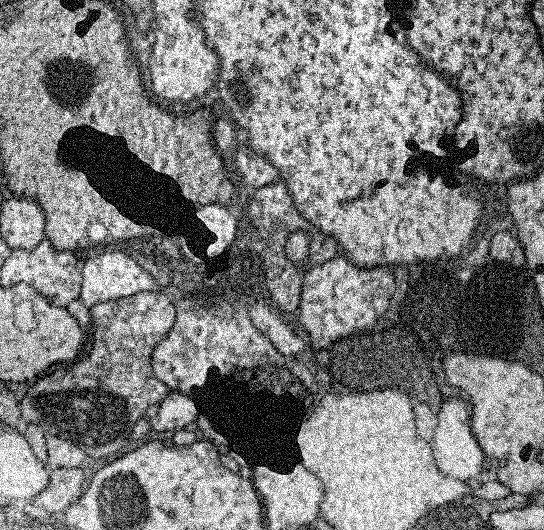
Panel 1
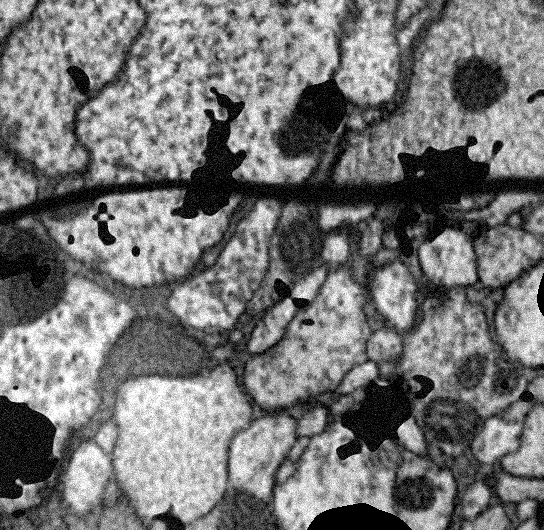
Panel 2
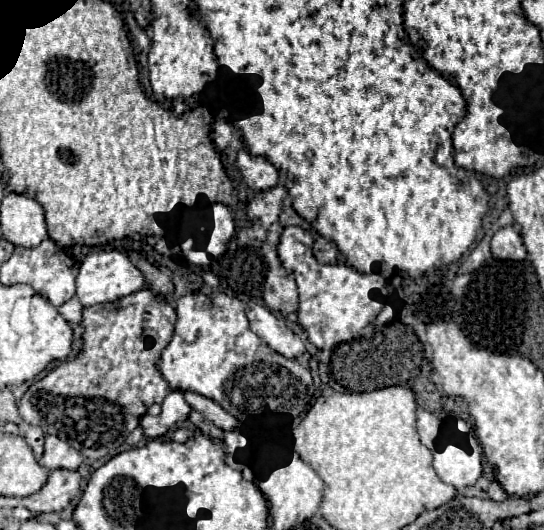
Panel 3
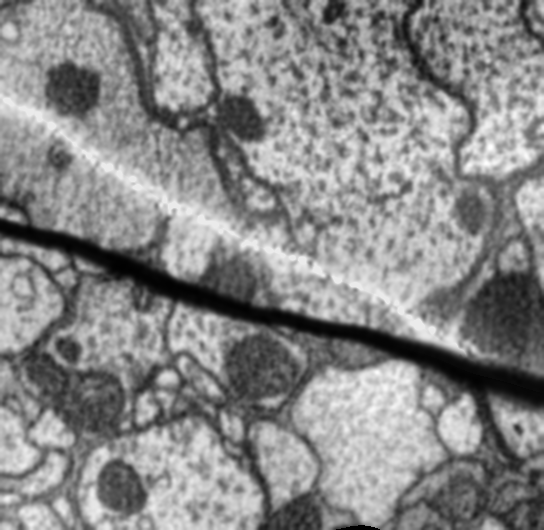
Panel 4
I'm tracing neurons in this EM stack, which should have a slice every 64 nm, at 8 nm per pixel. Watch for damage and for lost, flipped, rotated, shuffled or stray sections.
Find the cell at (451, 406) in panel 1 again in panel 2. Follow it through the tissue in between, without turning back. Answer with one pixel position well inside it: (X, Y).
(89, 468)

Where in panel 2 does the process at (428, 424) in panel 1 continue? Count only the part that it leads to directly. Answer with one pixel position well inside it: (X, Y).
(107, 436)

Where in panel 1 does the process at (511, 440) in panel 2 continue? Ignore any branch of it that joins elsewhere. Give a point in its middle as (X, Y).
(60, 453)

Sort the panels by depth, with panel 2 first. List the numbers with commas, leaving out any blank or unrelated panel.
2, 4, 3, 1

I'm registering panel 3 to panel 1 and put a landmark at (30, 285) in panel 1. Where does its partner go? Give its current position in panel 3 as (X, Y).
(30, 285)

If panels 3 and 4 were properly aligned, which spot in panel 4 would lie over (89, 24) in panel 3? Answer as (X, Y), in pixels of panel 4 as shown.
(94, 36)

